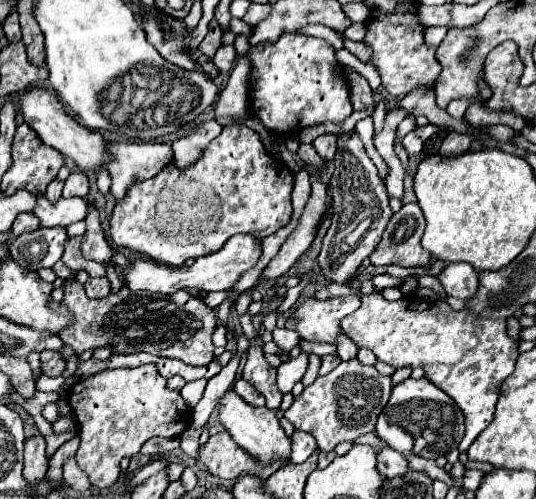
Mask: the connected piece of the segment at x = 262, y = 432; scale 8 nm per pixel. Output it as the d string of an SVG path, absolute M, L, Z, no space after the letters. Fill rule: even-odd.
M233 389L227 391L219 399L217 411L219 411L219 415L217 415L219 423L225 427L225 431L229 431L233 435L233 439L245 451L249 451L259 463L269 463L271 459L289 459L291 441L289 441L289 437L285 437L285 431L279 425L277 411L271 411L267 407L253 407L253 405L245 403L243 399L239 399L239 395Z

